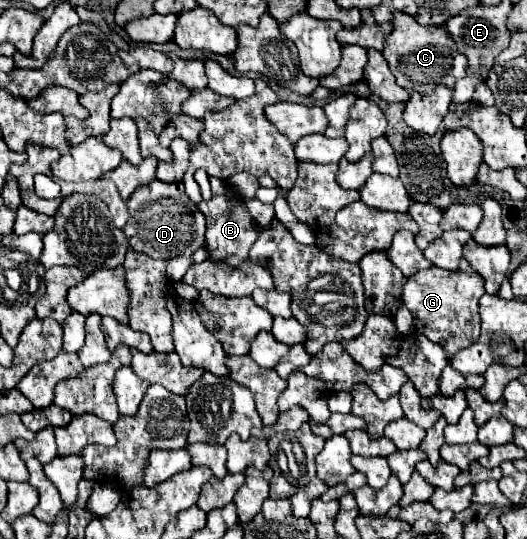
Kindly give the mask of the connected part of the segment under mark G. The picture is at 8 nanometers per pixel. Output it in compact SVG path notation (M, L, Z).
M462 257L458 271L430 267L408 277L404 283L402 301L414 317L416 331L426 335L432 343L442 345L442 349L446 351L446 359L452 359L458 351L468 349L480 337L478 299L484 293L484 279Z

